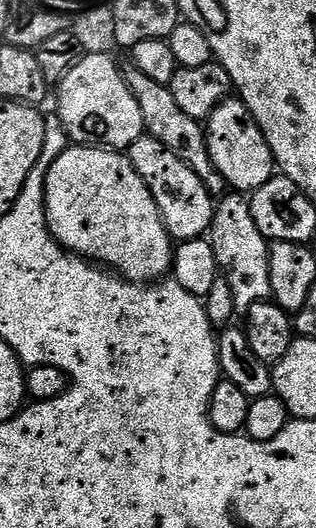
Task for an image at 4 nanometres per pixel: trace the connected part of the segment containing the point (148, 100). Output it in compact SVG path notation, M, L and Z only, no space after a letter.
M132 67L126 68L124 74L127 87L131 87L131 95L135 95L135 103L139 103L139 111L143 111L145 133L159 139L159 143L163 143L163 147L175 151L175 155L179 155L179 159L183 159L183 163L187 163L187 167L191 167L191 171L195 171L195 175L199 175L199 179L208 187L210 193L224 194L227 186L223 175L219 175L215 163L211 163L202 122L191 119L191 115L185 114L179 108L179 103L175 103L175 95L171 95L169 86L155 83L155 79L147 79L147 75L143 75L143 71Z

